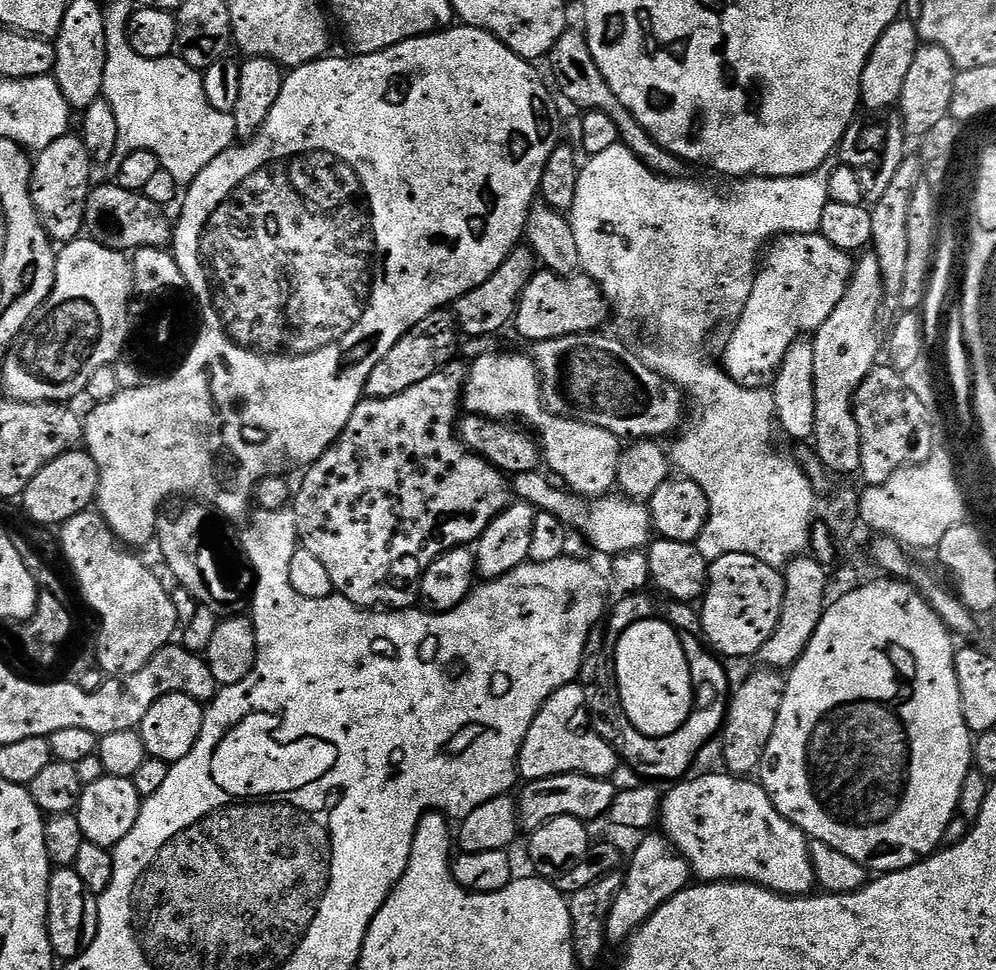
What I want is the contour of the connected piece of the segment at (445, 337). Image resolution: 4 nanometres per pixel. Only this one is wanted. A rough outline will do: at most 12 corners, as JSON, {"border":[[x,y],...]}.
{"border":[[455,315],[422,318],[370,370],[365,393],[394,398],[453,363]]}

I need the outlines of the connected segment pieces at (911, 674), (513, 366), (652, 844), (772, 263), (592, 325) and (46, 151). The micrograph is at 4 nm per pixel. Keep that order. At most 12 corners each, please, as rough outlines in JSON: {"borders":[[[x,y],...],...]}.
{"borders":[[[911,584],[825,608],[758,780],[883,874],[973,767],[952,633]],[[531,355],[475,357],[465,413],[523,422],[578,496],[617,487],[621,437],[547,411]],[[663,834],[645,835],[608,912],[609,941],[636,935],[693,883]],[[819,234],[763,253],[723,371],[767,389],[817,332],[854,260]],[[537,271],[514,329],[531,342],[603,329],[610,305],[583,274]],[[79,135],[39,149],[32,201],[63,246],[85,231],[94,161]]]}

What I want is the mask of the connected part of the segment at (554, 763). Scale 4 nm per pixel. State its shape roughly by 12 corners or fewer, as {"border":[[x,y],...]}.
{"border":[[560,688],[520,747],[525,781],[558,774],[615,777],[618,752],[595,732],[575,732],[559,700],[585,699]]}

